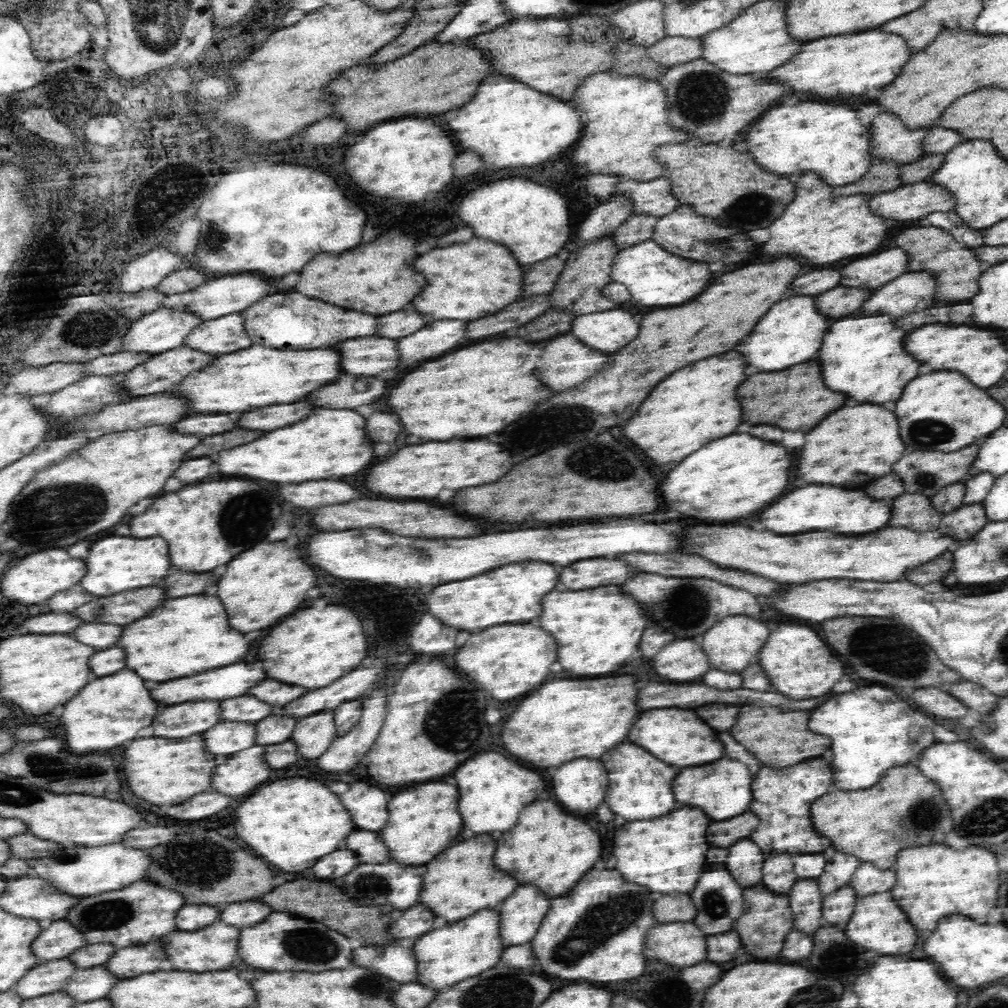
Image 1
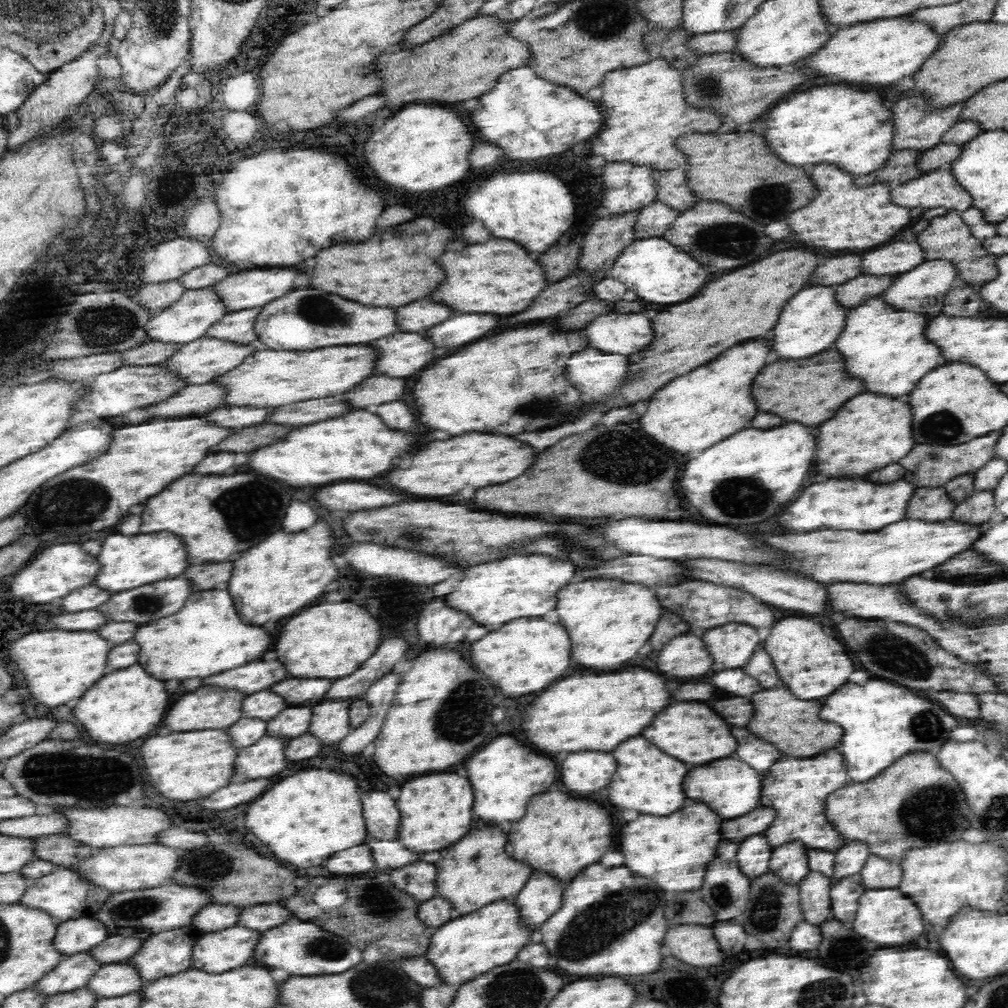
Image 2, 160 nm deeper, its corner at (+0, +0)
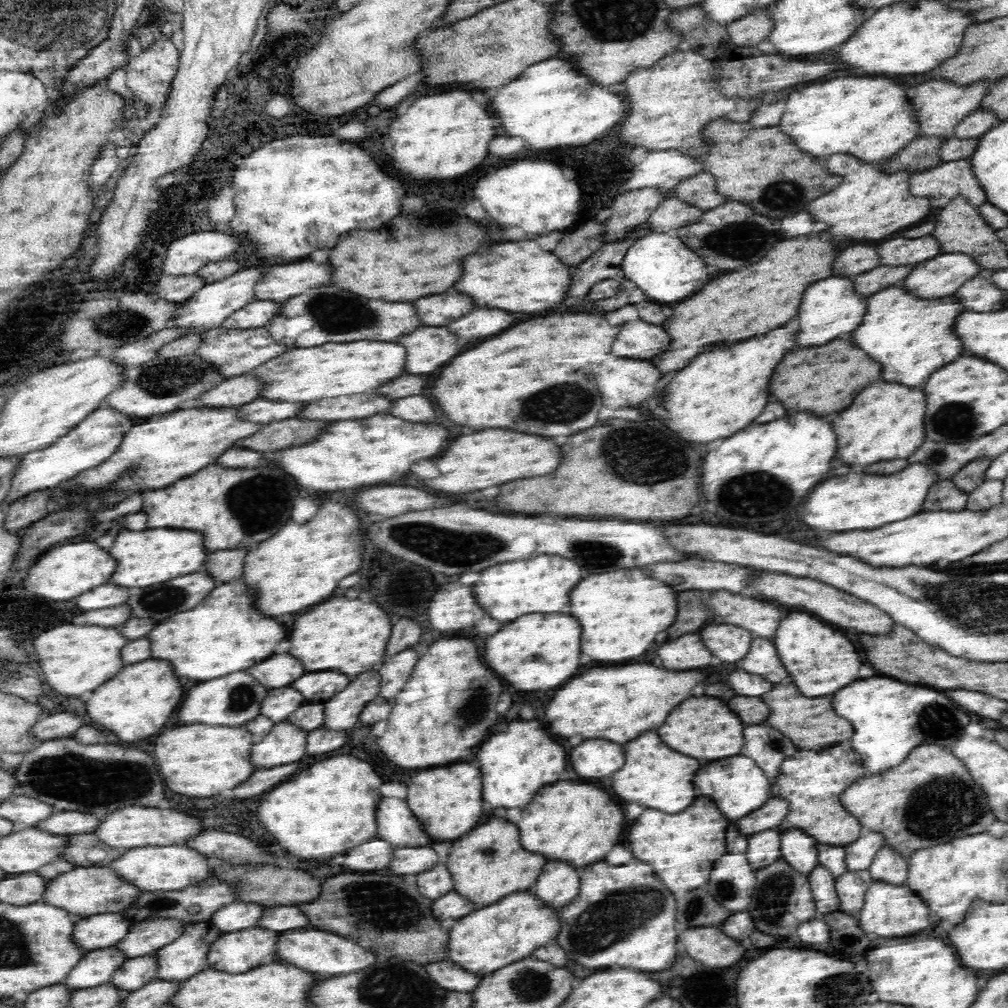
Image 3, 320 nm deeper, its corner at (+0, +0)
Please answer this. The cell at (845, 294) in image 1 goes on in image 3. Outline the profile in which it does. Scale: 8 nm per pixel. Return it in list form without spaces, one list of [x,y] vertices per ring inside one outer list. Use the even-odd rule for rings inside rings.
[[[878,265],[868,272],[852,277],[854,289],[864,298],[868,298],[876,292],[881,292],[889,286],[901,284],[902,280],[912,270],[912,265]]]

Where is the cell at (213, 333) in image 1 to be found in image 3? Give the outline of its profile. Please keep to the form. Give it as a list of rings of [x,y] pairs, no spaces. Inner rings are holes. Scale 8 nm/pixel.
[[[254,300],[231,314],[221,326],[224,329],[257,329],[263,327],[282,303]]]

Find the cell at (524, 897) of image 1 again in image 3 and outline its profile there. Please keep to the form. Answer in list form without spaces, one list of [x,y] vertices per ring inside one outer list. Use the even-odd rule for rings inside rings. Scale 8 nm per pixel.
[[[548,862],[530,892],[552,908],[562,908],[578,894],[580,872],[566,862]]]

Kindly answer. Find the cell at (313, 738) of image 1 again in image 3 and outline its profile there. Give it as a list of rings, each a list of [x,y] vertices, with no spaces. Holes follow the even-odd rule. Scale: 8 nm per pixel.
[[[364,672],[356,676],[342,692],[323,704],[322,728],[346,732],[359,725],[359,714],[368,702],[380,696],[380,674]]]

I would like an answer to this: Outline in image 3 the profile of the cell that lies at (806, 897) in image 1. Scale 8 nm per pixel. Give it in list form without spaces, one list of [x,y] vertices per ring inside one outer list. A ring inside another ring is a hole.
[[[820,865],[814,867],[814,870],[808,874],[810,890],[814,896],[814,908],[818,916],[840,909],[835,885],[836,879],[828,869]]]

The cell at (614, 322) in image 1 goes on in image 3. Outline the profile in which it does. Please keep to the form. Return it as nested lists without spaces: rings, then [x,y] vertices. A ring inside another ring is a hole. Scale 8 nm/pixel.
[[[624,322],[612,350],[616,356],[650,361],[650,358],[662,354],[666,346],[670,346],[670,334],[666,334],[662,326],[648,322]]]

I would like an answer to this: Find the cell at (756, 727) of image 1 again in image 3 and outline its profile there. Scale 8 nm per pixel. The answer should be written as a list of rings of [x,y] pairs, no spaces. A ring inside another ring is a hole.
[[[790,676],[782,684],[776,684],[762,698],[772,708],[766,722],[770,726],[778,728],[780,732],[784,732],[802,750],[822,750],[826,746],[834,746],[838,742],[850,740],[850,734],[854,734],[854,728],[850,726],[850,722],[846,722],[844,718],[838,718],[838,714],[834,714],[830,698],[802,698],[802,694],[798,694],[798,688],[794,686],[794,682],[790,682]]]

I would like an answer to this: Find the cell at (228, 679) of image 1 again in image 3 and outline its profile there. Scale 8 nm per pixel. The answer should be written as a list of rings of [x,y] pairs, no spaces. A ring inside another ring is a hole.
[[[288,652],[274,654],[272,658],[268,658],[260,664],[254,664],[248,672],[266,688],[290,686],[290,682],[296,682],[304,674],[300,662],[294,656],[290,656]]]

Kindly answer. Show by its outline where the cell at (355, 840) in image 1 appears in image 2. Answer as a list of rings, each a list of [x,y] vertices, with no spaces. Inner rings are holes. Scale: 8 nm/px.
[[[366,838],[366,844],[372,848],[374,864],[380,870],[396,870],[396,868],[402,868],[406,864],[418,862],[424,856],[424,853],[410,852],[398,840],[390,842],[390,840]]]

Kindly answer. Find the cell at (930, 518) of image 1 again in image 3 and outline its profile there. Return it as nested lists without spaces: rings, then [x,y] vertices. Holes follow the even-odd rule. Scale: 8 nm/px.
[[[952,478],[939,480],[928,488],[924,511],[962,511],[966,509],[969,494],[956,487]]]

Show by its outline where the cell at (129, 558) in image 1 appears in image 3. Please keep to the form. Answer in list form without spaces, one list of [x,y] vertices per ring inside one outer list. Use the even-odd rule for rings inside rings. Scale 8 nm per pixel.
[[[122,530],[116,536],[110,554],[118,560],[118,568],[112,576],[112,584],[136,588],[136,586],[152,586],[156,582],[166,582],[178,576],[186,576],[196,572],[200,566],[206,564],[206,548],[202,546],[202,534],[194,534],[192,530]]]

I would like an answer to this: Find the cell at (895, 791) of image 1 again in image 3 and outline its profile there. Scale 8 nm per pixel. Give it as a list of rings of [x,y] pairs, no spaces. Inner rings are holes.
[[[938,744],[918,746],[902,764],[878,776],[860,778],[844,790],[840,800],[858,818],[860,828],[882,832],[883,845],[907,858],[914,850],[946,842],[950,836],[958,838],[984,832],[996,820],[986,810],[982,788],[966,774],[966,766]]]

